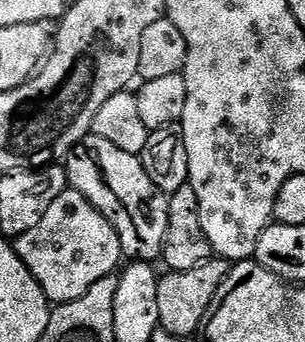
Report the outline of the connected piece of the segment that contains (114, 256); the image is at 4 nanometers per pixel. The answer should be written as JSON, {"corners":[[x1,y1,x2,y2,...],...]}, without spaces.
{"corners":[[67,188,48,204,48,212,40,216,40,224,28,228,28,232,17,238,16,249,28,272,32,272,46,297,54,304,80,300,96,280,111,277,124,258,114,226,108,224,105,216,73,188]]}

